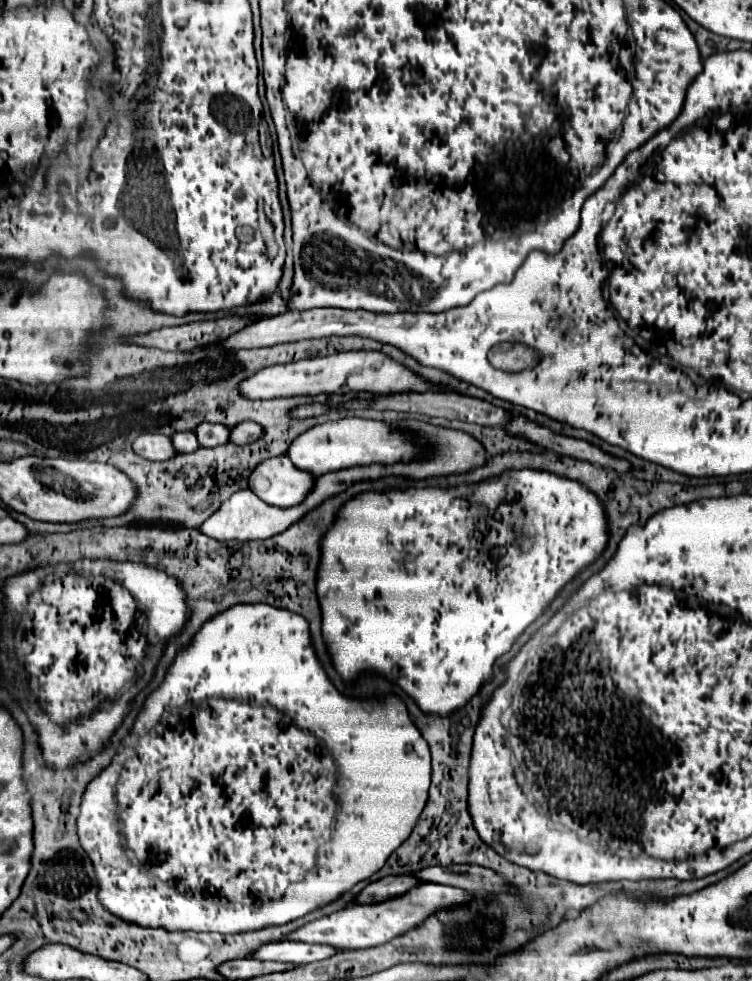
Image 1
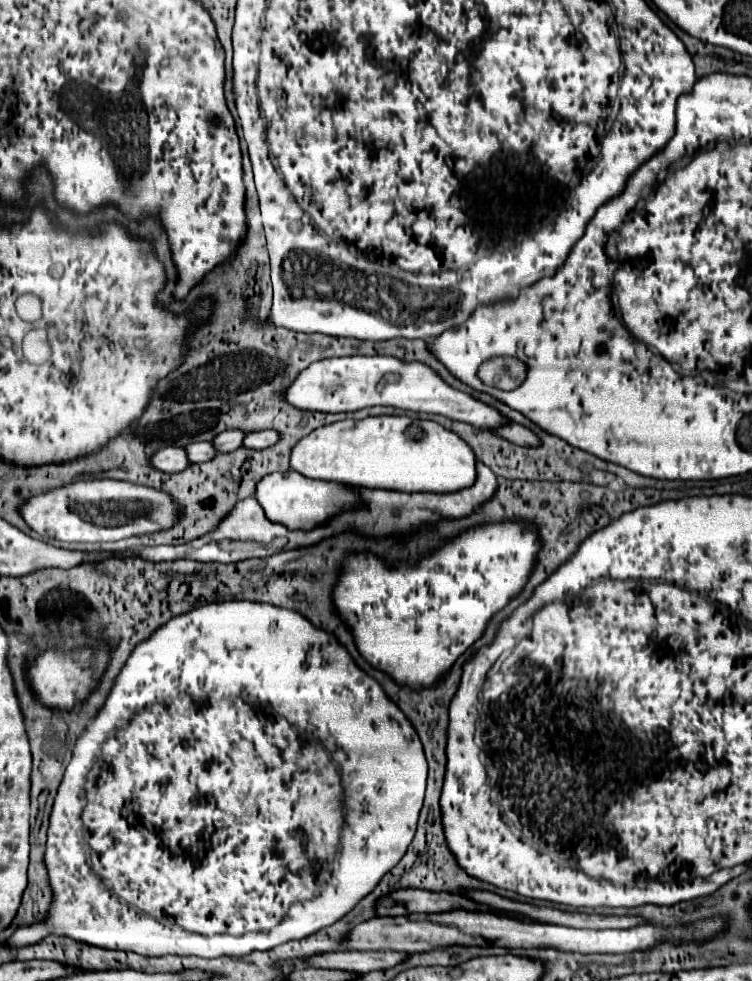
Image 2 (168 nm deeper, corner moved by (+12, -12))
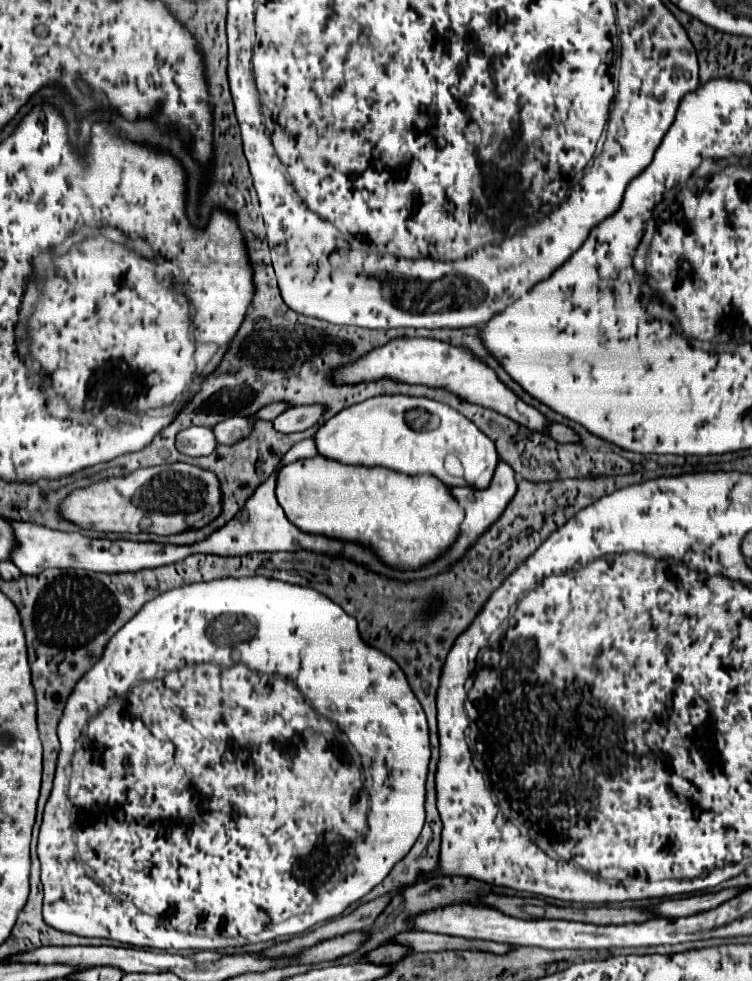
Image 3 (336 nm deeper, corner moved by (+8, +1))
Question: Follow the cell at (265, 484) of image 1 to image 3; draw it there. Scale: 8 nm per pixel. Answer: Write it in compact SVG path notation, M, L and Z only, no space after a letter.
M322 455L282 467L276 497L300 531L370 547L382 563L398 571L418 571L436 561L456 543L466 517L450 487L430 473L408 475L388 467L346 465Z

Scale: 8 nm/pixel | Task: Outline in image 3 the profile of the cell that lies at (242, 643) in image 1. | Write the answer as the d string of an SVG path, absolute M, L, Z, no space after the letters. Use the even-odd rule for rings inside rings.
M254 575L254 577L240 577L240 579L234 579L234 577L224 577L224 579L212 579L212 581L202 581L202 583L190 583L190 585L182 585L182 587L176 587L176 589L170 589L162 595L158 595L156 599L144 603L140 607L140 611L106 643L104 647L104 653L102 657L94 663L94 667L76 683L76 687L72 689L68 701L66 701L66 707L64 707L64 713L62 713L62 719L58 723L58 739L60 739L60 755L58 755L58 767L56 767L55 777L53 781L52 791L47 800L44 808L43 820L40 826L40 837L38 837L38 859L40 859L40 879L42 879L42 887L44 887L44 921L58 929L58 931L64 931L64 933L74 933L74 935L82 935L82 937L104 937L104 939L112 939L112 941L118 941L118 943L124 943L124 945L132 945L132 947L152 947L152 949L170 949L170 929L186 935L188 939L190 937L200 937L200 945L206 945L204 949L226 949L226 947L242 947L242 945L248 945L248 943L260 943L260 941L272 941L276 937L282 937L282 935L298 935L298 933L304 933L308 931L310 927L326 921L326 919L332 919L336 915L340 915L348 905L352 905L354 901L362 899L374 885L382 883L384 877L390 873L390 869L410 851L410 847L416 843L422 827L424 827L424 793L426 793L426 773L428 773L428 761L430 761L430 743L428 743L428 725L426 725L426 715L424 715L424 709L420 707L420 701L416 699L414 691L410 689L408 685L408 679L406 675L400 671L400 667L388 657L384 655L380 649L368 645L366 641L362 641L360 633L358 633L358 627L356 627L356 619L346 615L336 603L332 603L326 595L314 591L312 587L300 587L300 585L292 585L292 583L286 583L286 581L278 581L278 579L268 579L268 577L262 577L262 575ZM208 661L214 661L214 663L208 663ZM188 663L196 663L196 665L188 665ZM218 663L224 663L224 665L218 665ZM232 663L232 665L228 665ZM248 663L248 667L244 665ZM188 665L188 667L186 667ZM182 667L182 669L178 669ZM252 667L252 669L250 669ZM176 669L176 671L174 671ZM166 671L166 673L164 673ZM256 671L268 671L268 673L256 673ZM160 673L160 675L158 675ZM272 673L278 673L278 675L272 675ZM282 675L288 675L282 677ZM156 677L156 679L154 679ZM140 679L148 679L148 681L142 681ZM292 679L292 681L290 681ZM132 683L138 683L132 687ZM156 683L158 687L162 685L164 691L156 691ZM296 683L296 685L294 685ZM128 687L132 687L128 693L124 693L122 697L112 697L112 695L118 695L120 691L126 691ZM300 687L300 689L298 689ZM304 691L304 693L302 693ZM308 695L308 697L306 697ZM112 697L112 699L110 699ZM110 699L110 701L108 701ZM312 699L312 701L310 701ZM104 703L108 703L104 707ZM100 707L104 707L100 711ZM314 707L316 709L314 709ZM98 711L98 713L96 713ZM320 711L320 713L318 713ZM88 715L94 715L90 721L88 721ZM328 715L328 719L324 717ZM84 723L86 725L86 731L80 735L80 731L84 729ZM336 723L342 731L336 731ZM292 731L294 731L294 743L292 743ZM80 737L80 739L78 739ZM78 739L78 743L76 743ZM348 739L350 743L356 747L356 765L354 765L354 747L348 747ZM76 745L76 751L74 751L74 757L72 757L72 747ZM262 745L262 747L260 747ZM72 759L72 763L70 763ZM360 759L362 759L362 765L364 765L364 771L366 771L366 787L364 787L364 781L362 781L362 771L360 771ZM128 761L140 761L140 763L134 763L132 767L128 765ZM376 763L380 763L380 767L376 769ZM378 771L378 773L376 773ZM72 773L72 777L71 777ZM70 780L70 791L68 791L68 781ZM166 787L166 789L164 789ZM368 789L368 791L366 791ZM368 793L370 793L370 813L368 813ZM68 797L72 805L74 806L75 813L73 814L72 821L72 807L68 807ZM366 815L368 815L368 823L366 823ZM366 827L368 827L368 833L366 833ZM72 828L74 833L72 833ZM328 829L328 847L326 847L326 830ZM322 831L324 831L324 863L322 863ZM366 833L366 835L364 835ZM364 835L364 839L360 843L356 843L356 855L354 855L354 839L358 841L360 837ZM74 836L74 838L72 837ZM72 840L74 840L75 851L72 853ZM290 857L292 857L292 863L290 863ZM356 859L356 863L352 863ZM80 865L82 867L80 867ZM338 867L340 867L340 873L338 873ZM350 867L352 867L352 875L350 875ZM84 871L87 875L84 875ZM89 876L89 877L88 877ZM234 939L234 941L230 941Z

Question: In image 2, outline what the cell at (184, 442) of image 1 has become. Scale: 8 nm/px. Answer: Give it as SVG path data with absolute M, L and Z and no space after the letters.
M194 442L194 444L184 446L184 450L186 450L186 456L192 464L194 462L206 462L212 456L216 456L216 452L212 448L212 442Z

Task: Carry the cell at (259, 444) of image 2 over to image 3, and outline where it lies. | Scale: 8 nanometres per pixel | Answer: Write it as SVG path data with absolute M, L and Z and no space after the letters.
M294 405L284 415L278 415L274 419L274 427L280 433L294 433L294 431L306 431L312 425L316 425L322 415L326 413L326 405Z

